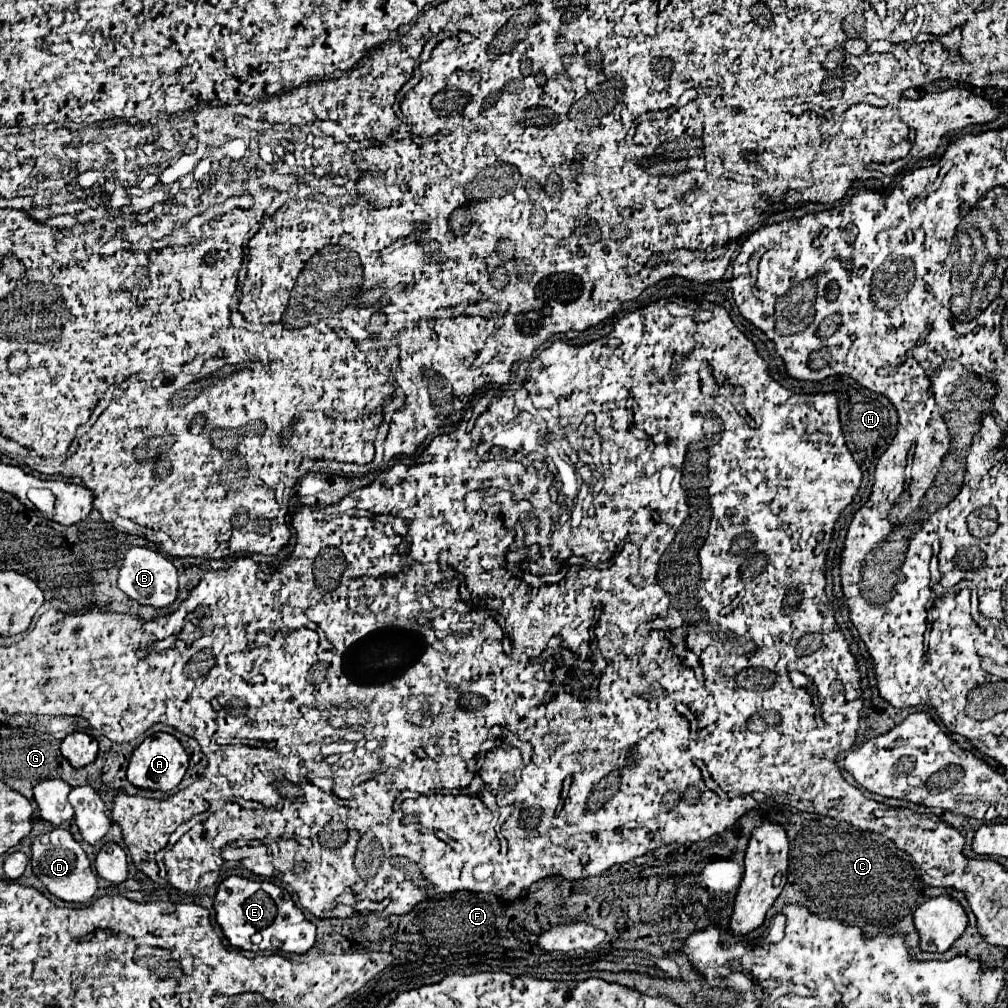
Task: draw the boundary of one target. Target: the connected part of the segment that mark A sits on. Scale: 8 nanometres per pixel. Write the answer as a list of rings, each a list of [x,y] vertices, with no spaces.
[[[157,733],[157,735],[147,737],[133,751],[129,767],[127,767],[127,779],[129,779],[131,785],[135,785],[139,789],[171,791],[173,787],[177,787],[183,781],[187,767],[189,767],[189,755],[181,747],[181,743],[173,735],[169,735],[169,733]]]

